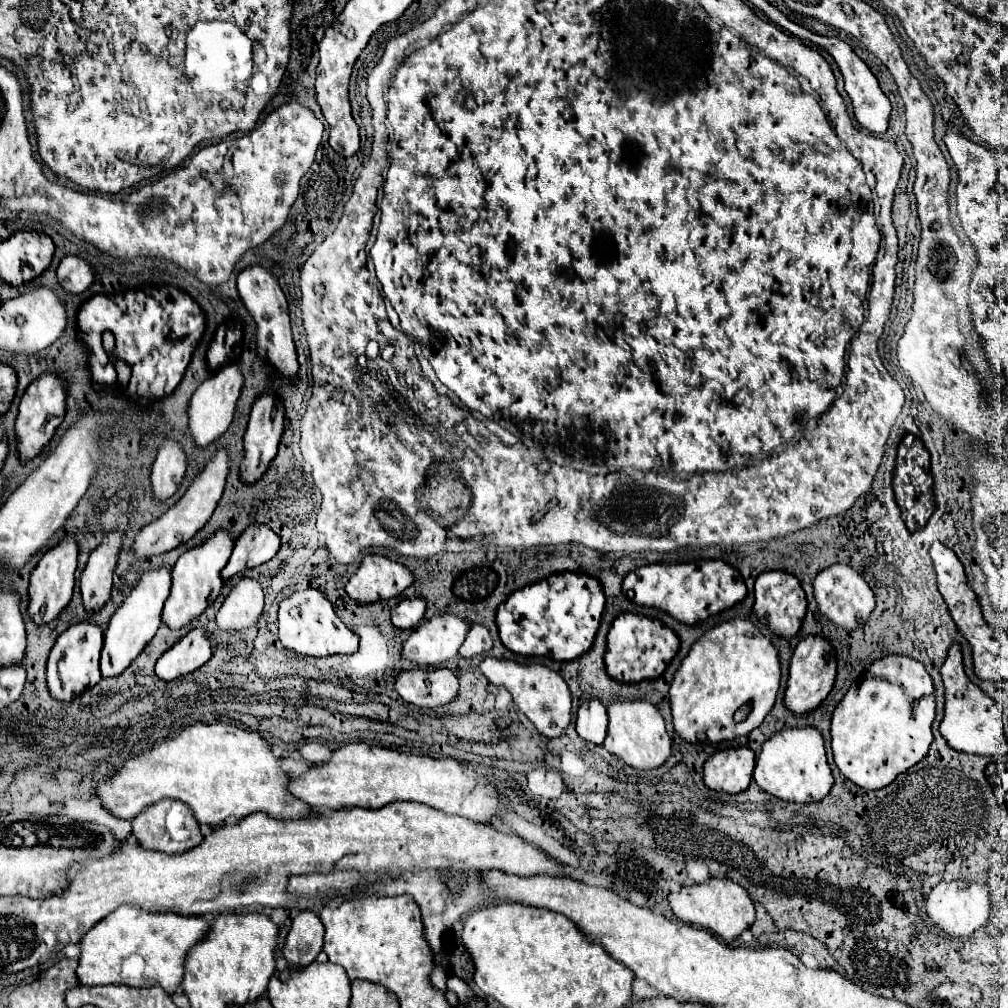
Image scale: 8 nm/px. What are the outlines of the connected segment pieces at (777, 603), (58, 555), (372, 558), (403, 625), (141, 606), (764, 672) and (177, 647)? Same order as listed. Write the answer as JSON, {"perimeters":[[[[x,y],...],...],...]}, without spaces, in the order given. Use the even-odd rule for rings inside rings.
{"perimeters":[[[[781,570],[763,572],[755,580],[755,606],[753,606],[753,610],[755,610],[757,618],[765,620],[775,634],[795,636],[797,630],[801,628],[801,622],[803,622],[805,612],[807,612],[805,592],[793,574],[787,574]]],[[[63,538],[57,546],[47,550],[37,566],[31,572],[31,584],[29,584],[29,616],[35,620],[35,624],[47,624],[51,622],[71,600],[73,586],[75,586],[75,568],[77,568],[77,542],[75,538]]],[[[367,554],[349,578],[345,590],[353,600],[367,604],[399,596],[413,582],[413,574],[403,564],[385,554]]],[[[405,598],[397,604],[397,608],[391,614],[391,622],[393,626],[401,628],[401,630],[411,630],[415,628],[425,614],[425,600],[423,598]]],[[[161,564],[159,568],[145,570],[135,586],[129,590],[129,594],[123,598],[123,602],[117,606],[115,614],[109,620],[107,632],[105,632],[105,646],[101,652],[101,674],[103,676],[117,676],[121,674],[145,648],[145,644],[153,638],[153,634],[161,626],[161,610],[163,602],[169,596],[171,588],[171,568],[167,564]]],[[[733,618],[727,622],[721,622],[715,628],[707,630],[691,646],[689,654],[683,658],[679,670],[675,672],[675,678],[669,688],[675,732],[687,742],[723,742],[723,740],[733,740],[737,736],[745,736],[753,728],[757,728],[765,720],[769,710],[773,708],[777,692],[779,692],[779,680],[781,680],[779,652],[771,644],[771,640],[767,636],[763,636],[761,630],[749,620]],[[745,702],[753,702],[751,714],[747,716],[747,720],[735,722],[733,714]]],[[[193,628],[177,644],[173,644],[155,666],[155,672],[161,680],[175,680],[183,674],[189,674],[201,668],[213,654],[213,642],[205,628]]]]}

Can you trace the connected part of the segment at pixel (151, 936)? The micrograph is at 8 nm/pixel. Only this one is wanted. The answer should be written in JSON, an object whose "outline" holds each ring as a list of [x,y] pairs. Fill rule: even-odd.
{"outline":[[[119,906],[115,912],[97,922],[79,942],[79,966],[77,978],[81,986],[101,986],[101,984],[123,984],[131,988],[151,988],[161,986],[167,994],[175,994],[183,978],[183,962],[187,950],[197,944],[209,930],[205,918],[181,916],[175,912],[145,912],[139,906]]]}

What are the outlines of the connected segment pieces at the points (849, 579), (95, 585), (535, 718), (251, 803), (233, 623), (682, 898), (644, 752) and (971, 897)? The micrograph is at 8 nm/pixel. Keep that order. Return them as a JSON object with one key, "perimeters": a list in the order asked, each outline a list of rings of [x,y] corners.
{"perimeters":[[[[833,564],[821,570],[813,580],[813,588],[815,588],[819,610],[831,622],[843,628],[851,628],[851,630],[859,628],[875,608],[875,594],[871,594],[871,588],[865,582],[865,578],[857,570],[853,570],[849,564]]],[[[111,530],[103,536],[103,542],[91,552],[87,566],[81,574],[81,594],[87,610],[99,610],[109,600],[113,584],[111,578],[121,546],[123,546],[123,532]]],[[[485,656],[483,662],[479,664],[479,670],[485,674],[485,678],[489,682],[493,682],[497,686],[505,686],[511,692],[513,702],[535,724],[535,728],[541,734],[545,734],[549,738],[561,736],[563,730],[567,728],[567,724],[571,722],[571,692],[569,692],[565,680],[551,668],[547,668],[543,664],[519,664],[513,660]]],[[[215,722],[187,726],[177,736],[125,760],[111,778],[97,784],[95,794],[107,812],[123,820],[133,820],[149,804],[163,798],[185,802],[197,822],[209,826],[237,822],[253,812],[265,812],[281,820],[307,816],[311,808],[285,790],[287,778],[279,758],[273,756],[269,744],[257,732]]],[[[239,578],[229,590],[217,612],[217,626],[221,630],[241,630],[257,622],[263,612],[263,590],[253,578]]],[[[709,878],[703,884],[683,886],[679,892],[669,894],[669,906],[681,922],[705,928],[725,942],[735,940],[755,920],[755,910],[749,894],[729,878]]],[[[615,700],[607,706],[609,730],[603,746],[619,756],[625,764],[637,770],[651,770],[661,766],[671,756],[671,738],[665,730],[663,716],[657,706],[647,700]]],[[[967,880],[939,882],[931,894],[927,896],[927,914],[929,918],[947,934],[953,936],[969,936],[977,928],[981,928],[991,914],[991,892],[989,886],[971,884]]]]}

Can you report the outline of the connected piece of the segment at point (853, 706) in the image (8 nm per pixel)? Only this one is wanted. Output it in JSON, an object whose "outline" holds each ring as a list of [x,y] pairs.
{"outline":[[[889,654],[881,660],[875,660],[867,672],[871,676],[865,676],[863,682],[857,682],[849,688],[849,692],[837,704],[831,720],[831,748],[835,764],[845,778],[865,790],[891,784],[897,774],[925,758],[933,742],[931,726],[935,720],[935,686],[923,662],[903,654]]]}

